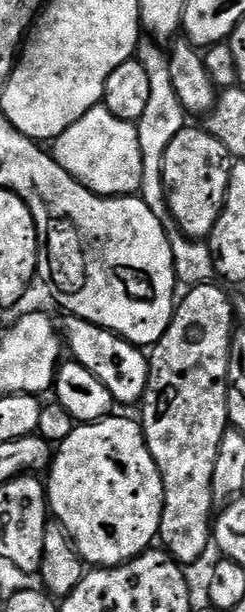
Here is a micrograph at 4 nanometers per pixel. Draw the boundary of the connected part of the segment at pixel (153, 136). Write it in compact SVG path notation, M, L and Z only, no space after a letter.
M143 36L139 39L137 61L141 64L141 68L145 68L145 72L149 72L149 100L145 113L134 123L142 159L141 188L138 197L142 198L145 204L149 204L153 216L157 216L157 220L161 220L166 229L167 239L173 251L176 281L192 287L199 286L214 281L217 276L210 245L206 241L193 239L181 233L168 211L165 192L165 151L169 148L170 141L187 125L187 113L177 97L176 89L173 88L168 51L154 38Z

